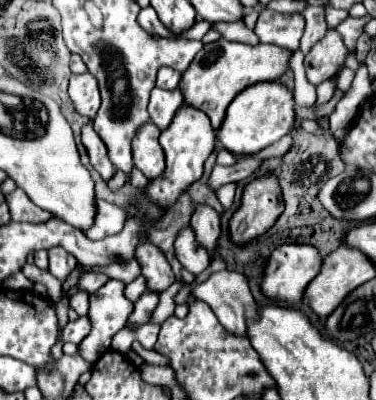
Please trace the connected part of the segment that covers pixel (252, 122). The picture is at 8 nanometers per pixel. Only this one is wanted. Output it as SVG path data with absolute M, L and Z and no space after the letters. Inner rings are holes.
M261 81L251 87L245 87L237 95L237 99L231 101L227 109L227 117L217 133L217 141L225 149L239 155L257 153L279 141L283 135L287 135L293 129L293 123L295 123L293 91L281 81Z

